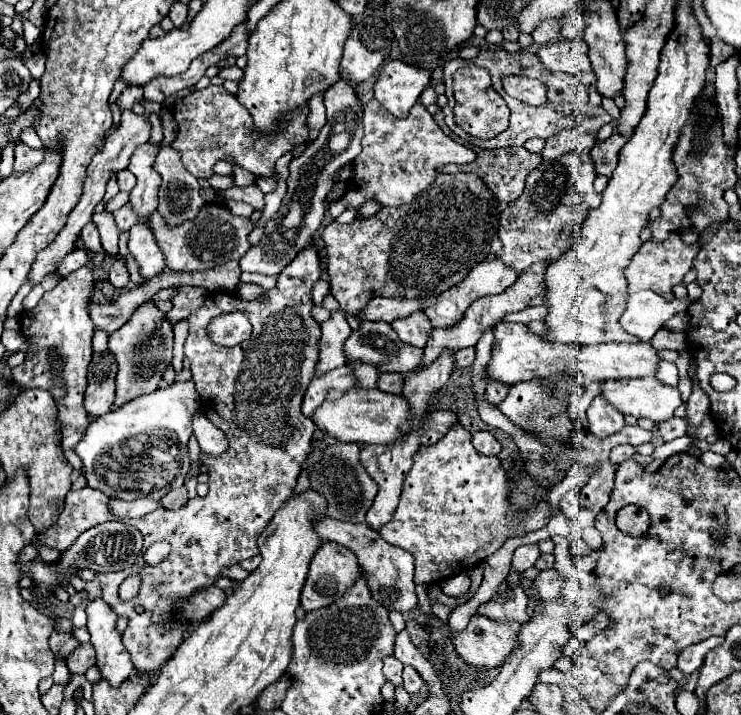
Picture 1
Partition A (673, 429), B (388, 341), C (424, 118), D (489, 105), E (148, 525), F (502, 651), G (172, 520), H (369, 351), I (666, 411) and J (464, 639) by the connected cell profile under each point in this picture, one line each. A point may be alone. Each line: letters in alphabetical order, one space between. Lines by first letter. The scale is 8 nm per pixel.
A
B H
C
D
E G
F J
I

